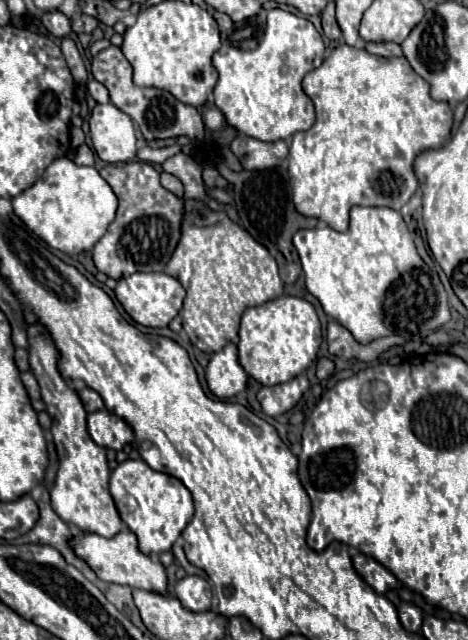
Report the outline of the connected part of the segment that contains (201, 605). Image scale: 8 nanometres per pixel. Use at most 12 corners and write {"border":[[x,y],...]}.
{"border":[[185,576],[173,594],[191,612],[211,610],[211,586]]}

